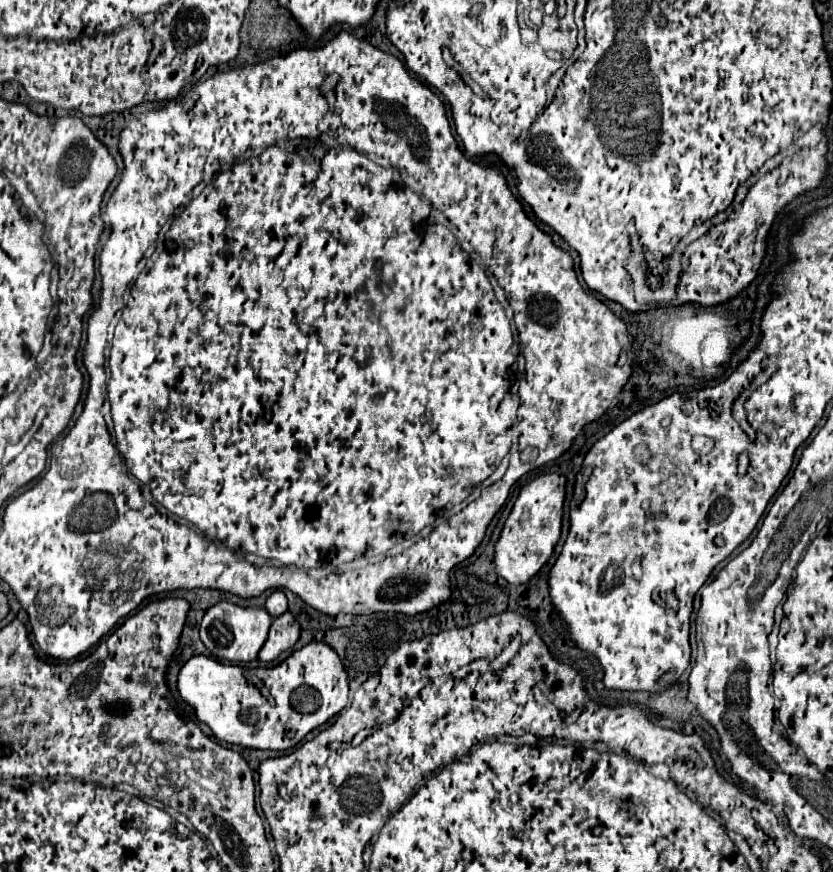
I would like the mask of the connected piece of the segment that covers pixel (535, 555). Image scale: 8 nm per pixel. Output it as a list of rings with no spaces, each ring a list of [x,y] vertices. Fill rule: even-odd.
[[[542,474],[520,490],[496,544],[496,572],[510,584],[526,584],[548,562],[562,532],[566,476]]]

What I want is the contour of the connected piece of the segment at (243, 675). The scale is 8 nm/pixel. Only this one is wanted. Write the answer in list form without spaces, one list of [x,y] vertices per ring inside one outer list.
[[[310,642],[274,668],[246,670],[242,666],[222,664],[208,656],[192,656],[180,670],[178,692],[190,706],[194,706],[196,718],[212,730],[216,740],[256,750],[288,750],[290,746],[294,748],[308,732],[326,724],[346,706],[348,674],[342,666],[342,660],[328,644]]]

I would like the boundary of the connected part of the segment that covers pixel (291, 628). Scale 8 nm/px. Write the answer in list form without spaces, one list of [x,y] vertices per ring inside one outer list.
[[[286,612],[282,616],[278,616],[274,622],[272,622],[272,628],[270,628],[270,634],[268,634],[268,640],[266,644],[262,646],[258,658],[262,662],[272,662],[276,660],[284,650],[292,648],[300,638],[300,624],[296,622],[296,618]]]

